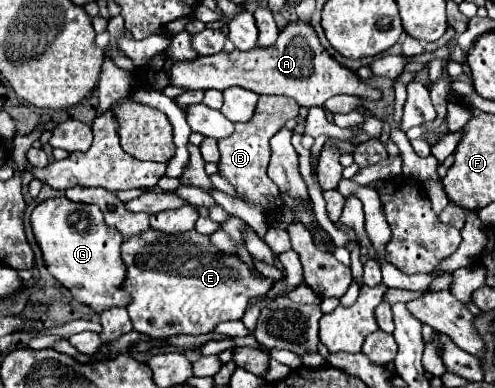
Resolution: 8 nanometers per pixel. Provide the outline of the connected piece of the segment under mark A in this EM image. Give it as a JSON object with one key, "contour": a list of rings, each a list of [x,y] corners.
{"contour":[[[292,19],[272,47],[254,47],[250,51],[234,49],[232,53],[220,51],[216,55],[196,57],[194,61],[176,61],[172,63],[172,67],[164,67],[162,71],[168,75],[168,81],[174,87],[224,91],[232,85],[238,85],[258,95],[292,97],[302,107],[322,107],[328,97],[340,93],[380,99],[380,91],[364,85],[354,71],[334,61],[320,45],[312,25],[300,19]]]}

